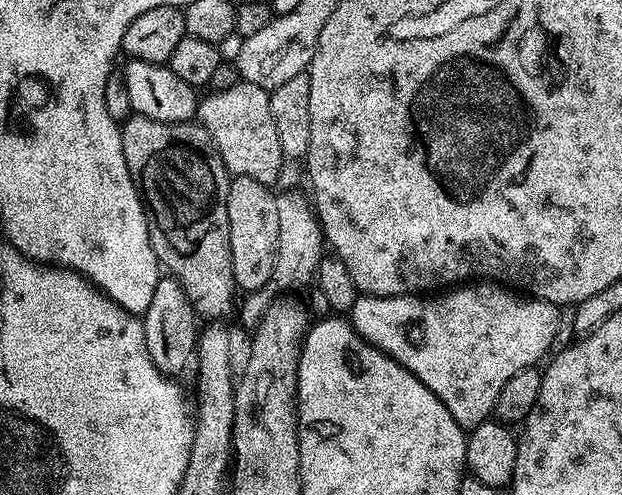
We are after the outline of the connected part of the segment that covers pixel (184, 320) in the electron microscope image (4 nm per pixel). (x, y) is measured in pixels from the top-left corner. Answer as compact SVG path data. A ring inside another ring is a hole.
M161 275L158 286L154 286L154 298L150 298L150 306L142 314L142 319L146 334L146 350L150 350L150 358L160 372L165 376L175 377L176 372L193 363L196 355L198 317L192 309L190 298L186 298L186 290L182 290L175 276Z

